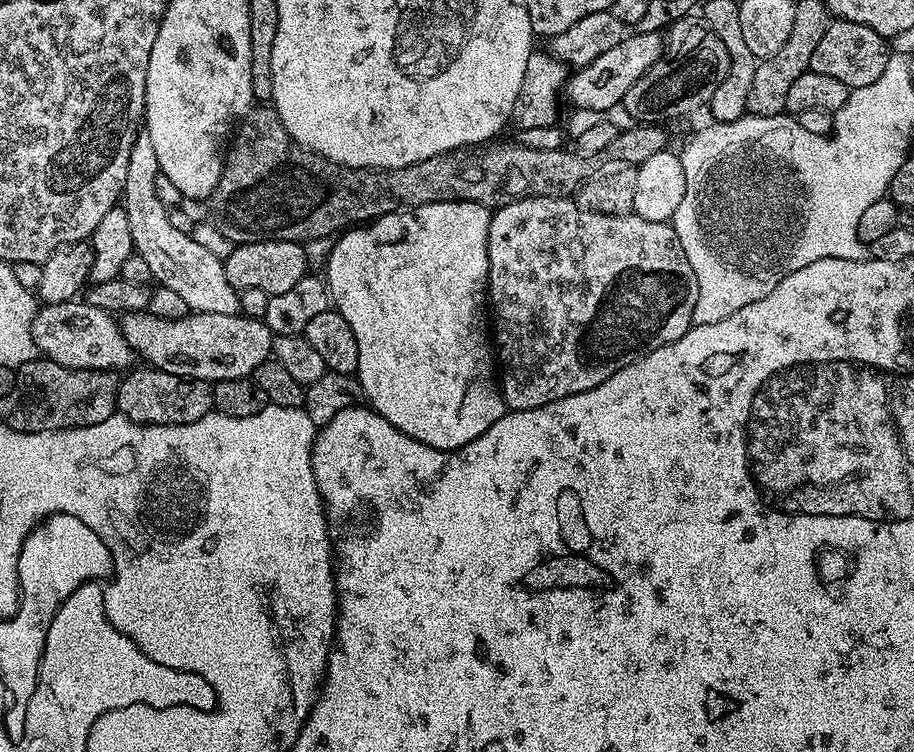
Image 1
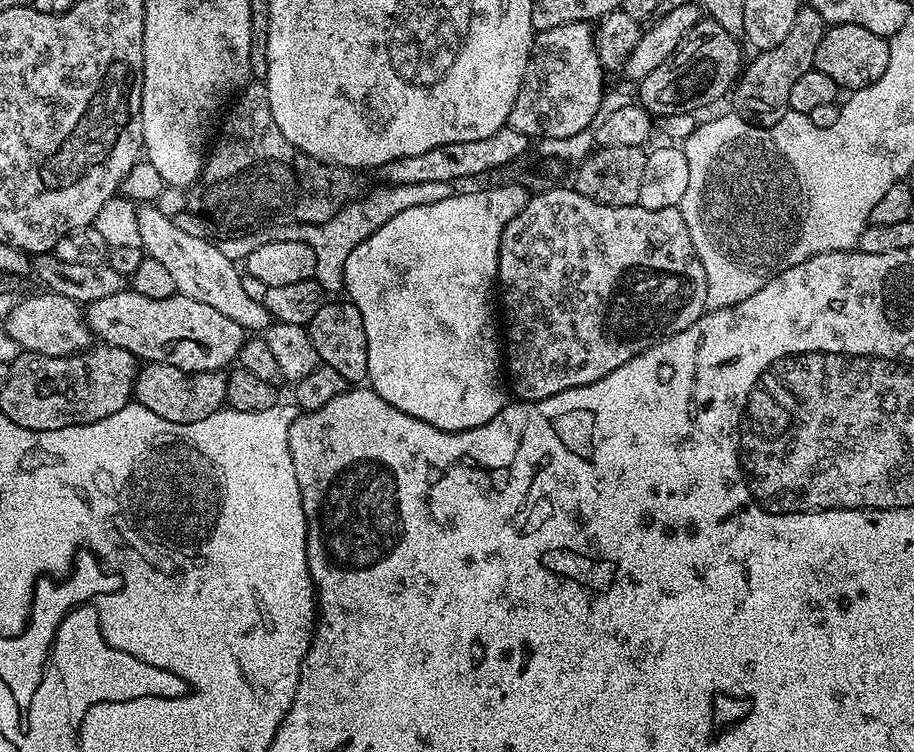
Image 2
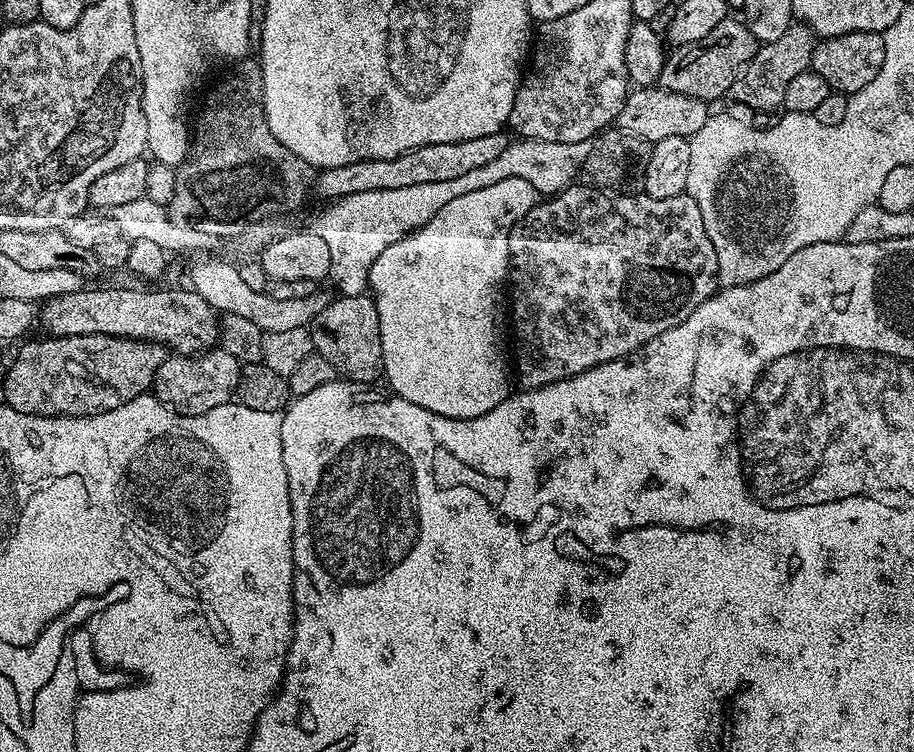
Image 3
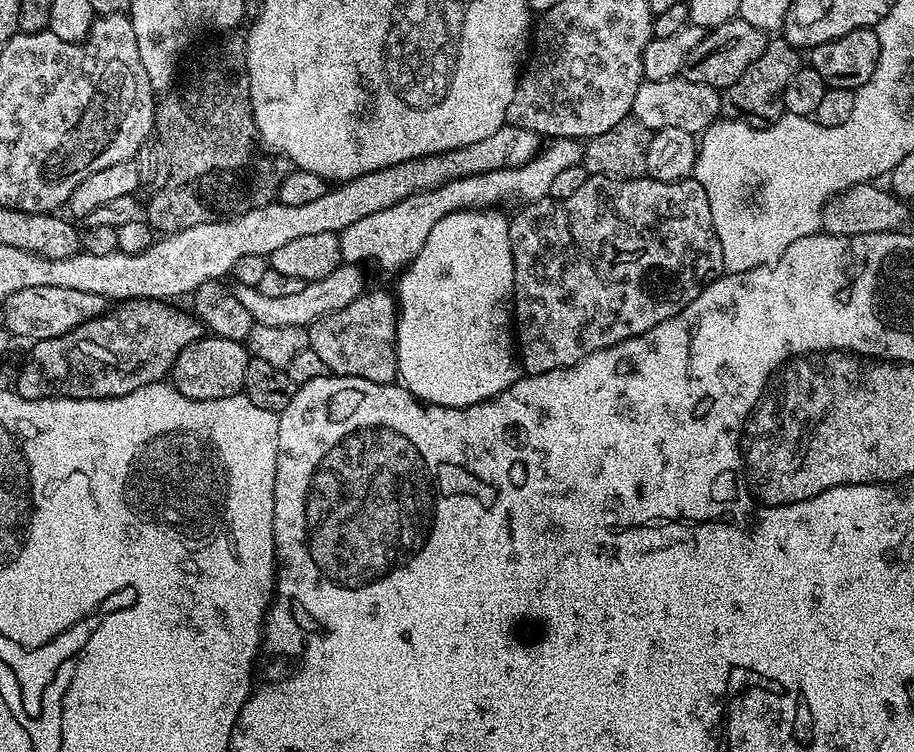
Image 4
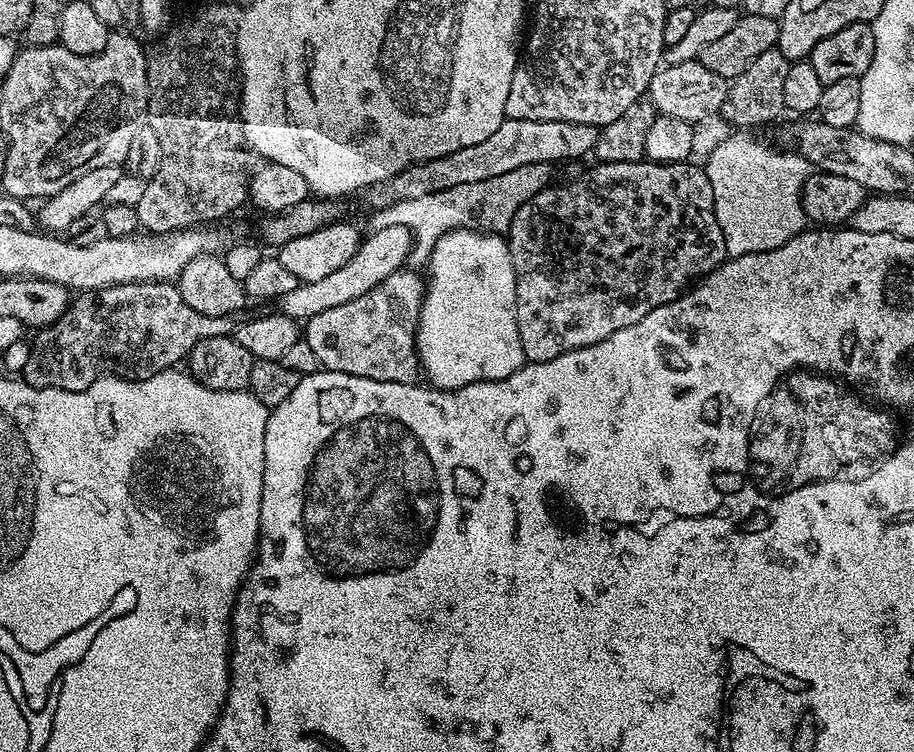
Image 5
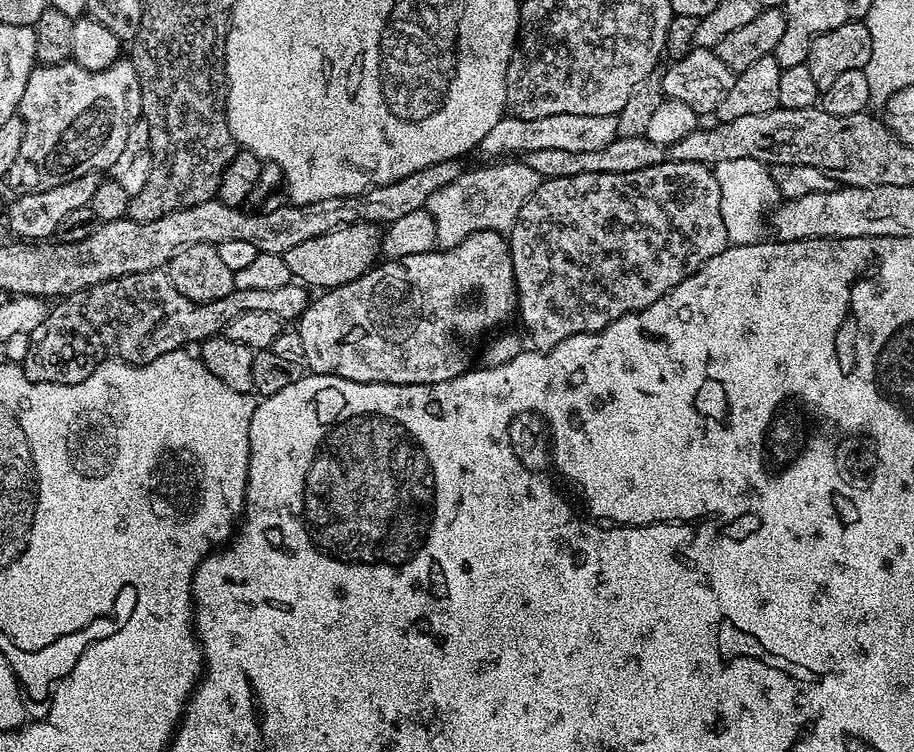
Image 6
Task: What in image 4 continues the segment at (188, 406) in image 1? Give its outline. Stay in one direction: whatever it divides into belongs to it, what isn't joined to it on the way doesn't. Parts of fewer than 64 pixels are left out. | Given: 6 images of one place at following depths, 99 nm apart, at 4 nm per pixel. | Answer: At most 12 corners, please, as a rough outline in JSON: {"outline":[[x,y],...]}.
{"outline":[[205,334],[178,354],[170,383],[188,400],[230,398],[250,353]]}

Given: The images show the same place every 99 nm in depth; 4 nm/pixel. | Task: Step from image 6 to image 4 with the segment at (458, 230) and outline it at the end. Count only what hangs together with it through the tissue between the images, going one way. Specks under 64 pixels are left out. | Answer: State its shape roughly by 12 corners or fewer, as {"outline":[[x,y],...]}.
{"outline":[[556,138],[530,162],[470,174],[339,233],[345,264],[403,269],[434,222],[542,200],[584,159]]}

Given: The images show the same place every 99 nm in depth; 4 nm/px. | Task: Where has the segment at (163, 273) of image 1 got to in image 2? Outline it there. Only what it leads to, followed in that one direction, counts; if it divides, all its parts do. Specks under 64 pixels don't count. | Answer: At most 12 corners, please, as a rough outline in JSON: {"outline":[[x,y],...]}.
{"outline":[[160,206],[137,211],[140,248],[177,293],[252,334],[273,323],[237,261]]}

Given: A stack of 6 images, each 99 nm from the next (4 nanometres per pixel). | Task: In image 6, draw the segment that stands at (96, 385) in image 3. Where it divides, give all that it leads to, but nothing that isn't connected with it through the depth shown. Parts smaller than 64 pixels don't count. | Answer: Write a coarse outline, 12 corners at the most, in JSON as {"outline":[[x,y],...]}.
{"outline":[[167,271],[103,280],[28,337],[35,384],[77,384],[99,352],[139,366],[262,310],[299,321],[309,289],[199,304]]}

